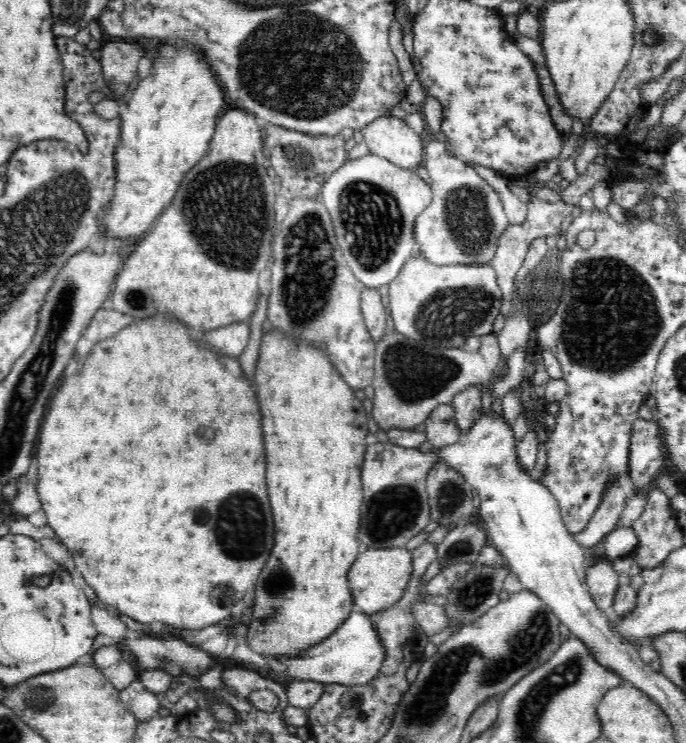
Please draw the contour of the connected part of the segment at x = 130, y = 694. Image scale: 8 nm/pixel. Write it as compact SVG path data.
M141 679L133 680L119 691L119 697L138 722L147 721L158 715L160 703L156 695L142 684Z

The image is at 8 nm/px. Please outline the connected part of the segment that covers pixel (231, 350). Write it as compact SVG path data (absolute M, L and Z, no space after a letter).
M247 321L232 323L217 329L202 331L206 342L228 356L240 356L250 338L250 327Z

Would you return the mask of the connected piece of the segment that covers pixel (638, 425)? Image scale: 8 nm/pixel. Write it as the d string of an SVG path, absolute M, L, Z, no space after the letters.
M639 418L636 420L631 429L630 435L630 449L628 450L628 477L634 484L633 490L636 493L645 491L652 483L654 476L662 469L662 444L659 442L659 428L656 427L654 420L648 421Z

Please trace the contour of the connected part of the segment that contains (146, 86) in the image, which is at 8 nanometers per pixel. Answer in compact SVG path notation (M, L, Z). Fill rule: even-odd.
M160 46L152 64L150 76L136 84L126 110L121 115L119 141L115 145L115 184L112 196L102 210L104 216L98 220L100 232L108 238L132 242L141 238L172 202L184 175L206 154L211 136L215 131L218 114L225 110L222 87L207 68L207 63L194 55L188 47Z

